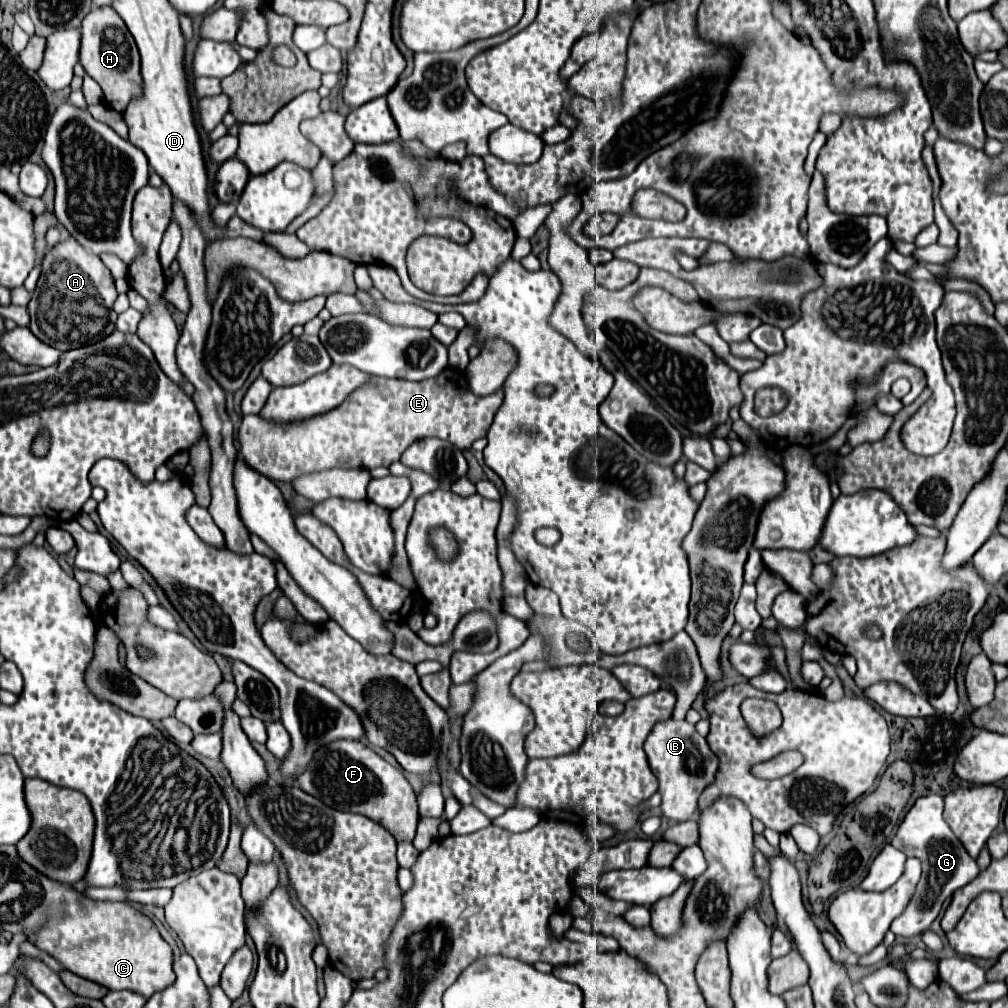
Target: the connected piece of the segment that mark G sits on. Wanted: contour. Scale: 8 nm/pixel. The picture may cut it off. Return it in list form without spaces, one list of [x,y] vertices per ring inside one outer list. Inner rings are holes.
[[[929,794],[915,800],[911,810],[905,814],[895,838],[891,840],[891,846],[901,850],[905,856],[919,858],[923,864],[923,884],[919,884],[905,914],[891,924],[891,932],[895,936],[913,938],[923,934],[931,926],[931,922],[939,916],[943,902],[957,888],[969,884],[979,874],[979,866],[951,832],[949,824],[943,820],[943,798],[939,794]]]

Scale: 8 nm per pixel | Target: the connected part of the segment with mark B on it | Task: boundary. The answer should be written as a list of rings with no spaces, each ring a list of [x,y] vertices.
[[[663,720],[653,726],[645,740],[645,754],[649,758],[651,770],[655,772],[659,780],[659,792],[663,794],[663,816],[671,818],[675,822],[683,822],[695,816],[697,812],[697,800],[705,786],[709,786],[717,772],[717,756],[707,746],[705,738],[699,736],[695,730],[695,724],[689,724],[687,720]]]

